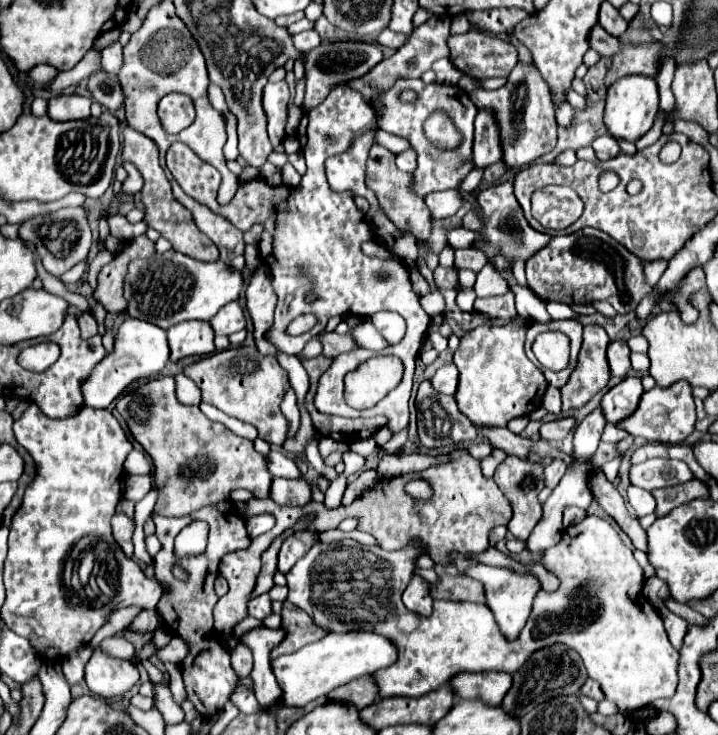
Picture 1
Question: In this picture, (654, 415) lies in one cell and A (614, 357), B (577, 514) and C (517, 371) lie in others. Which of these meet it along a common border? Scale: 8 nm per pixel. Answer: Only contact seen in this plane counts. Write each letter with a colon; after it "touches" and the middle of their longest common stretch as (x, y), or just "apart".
A: apart
B: apart
C: apart

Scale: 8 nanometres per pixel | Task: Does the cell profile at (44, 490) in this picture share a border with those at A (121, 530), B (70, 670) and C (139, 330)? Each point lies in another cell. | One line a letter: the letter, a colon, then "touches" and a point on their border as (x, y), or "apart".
A: touches (115, 540)
B: touches (74, 649)
C: touches (95, 407)

